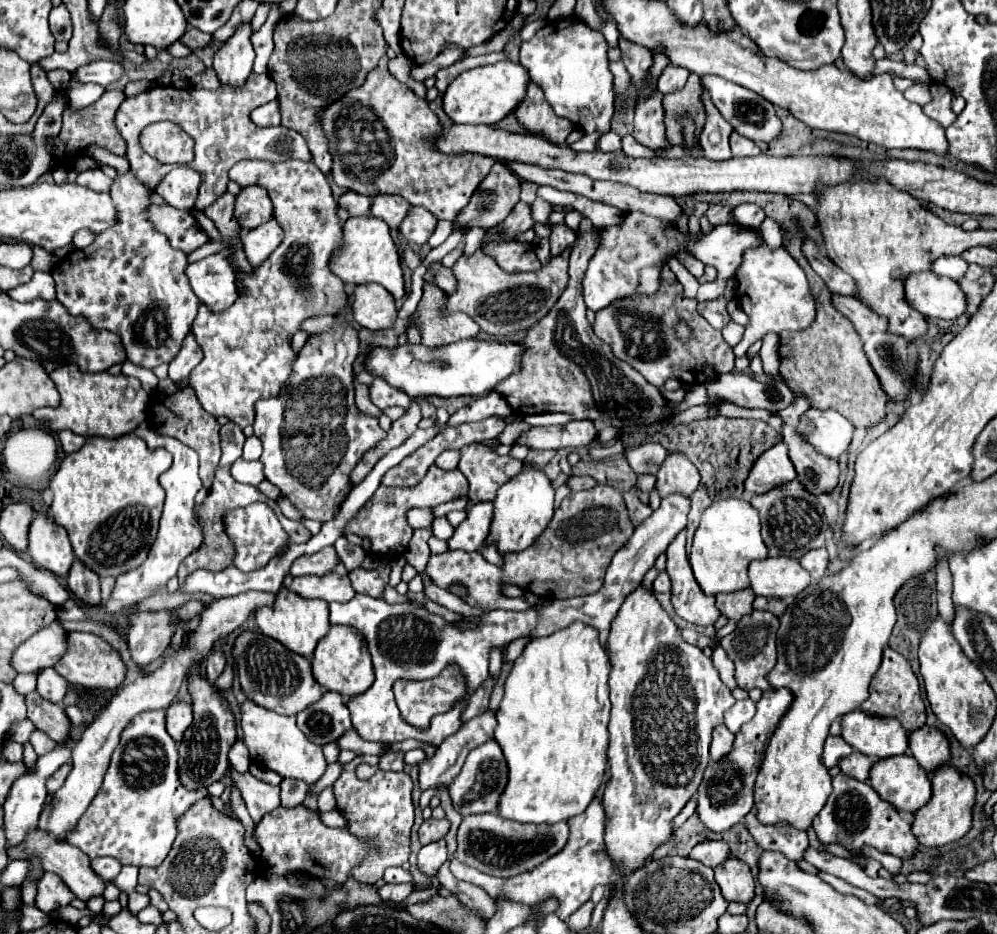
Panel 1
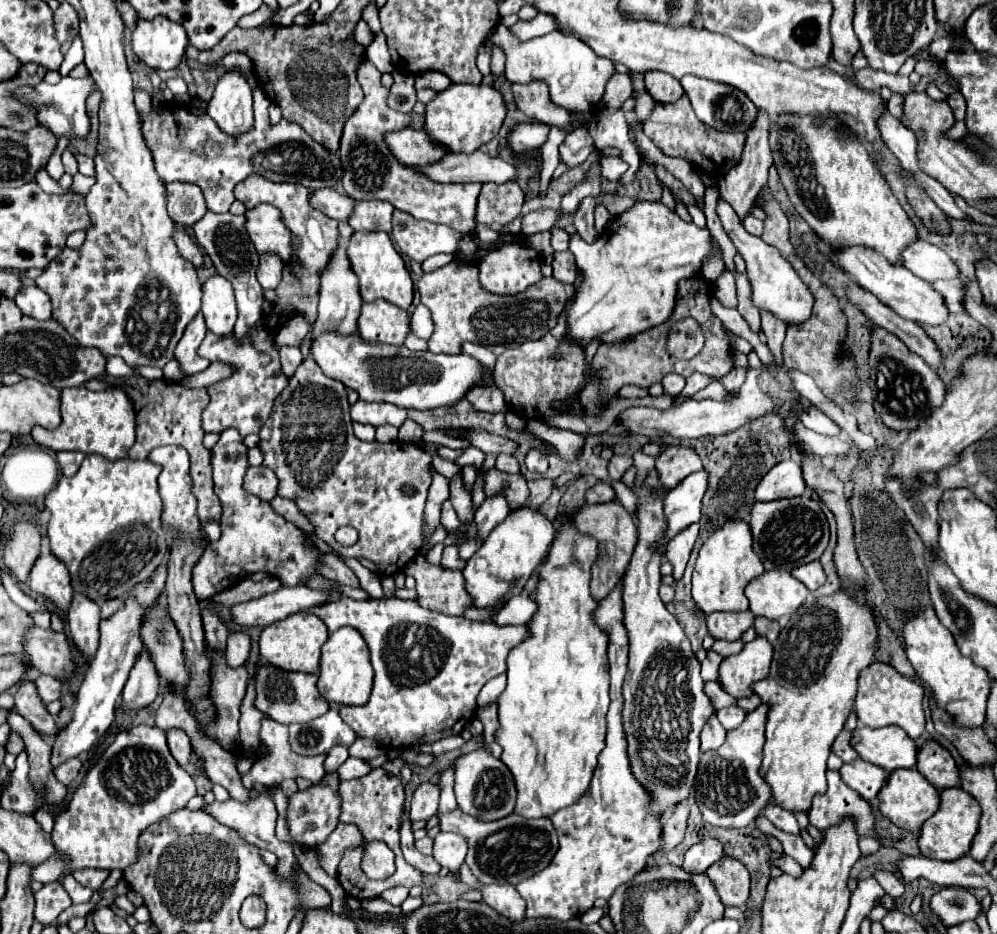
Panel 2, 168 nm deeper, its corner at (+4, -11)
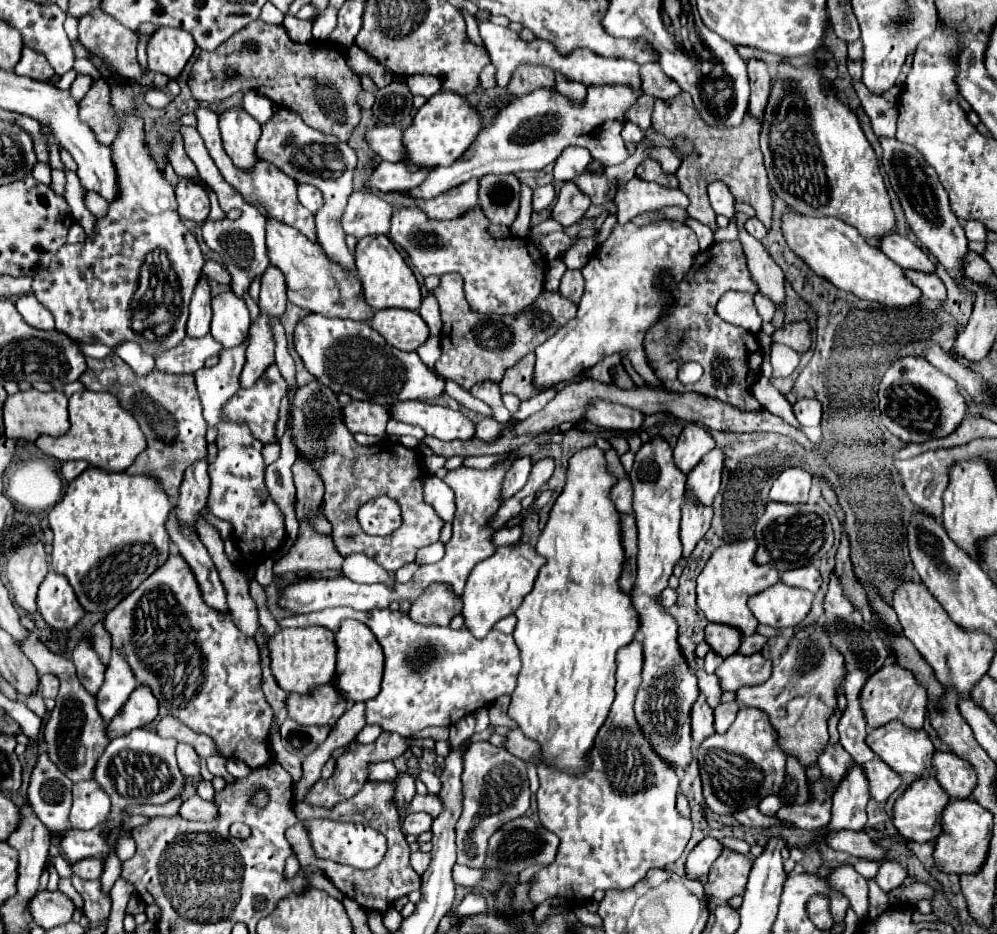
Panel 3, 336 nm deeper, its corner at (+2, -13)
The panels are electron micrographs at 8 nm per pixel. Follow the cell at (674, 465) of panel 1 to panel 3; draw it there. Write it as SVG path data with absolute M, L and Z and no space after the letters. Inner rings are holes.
M688 425L682 429L678 443L674 447L674 465L682 473L688 473L712 449L714 449L714 439L702 427Z

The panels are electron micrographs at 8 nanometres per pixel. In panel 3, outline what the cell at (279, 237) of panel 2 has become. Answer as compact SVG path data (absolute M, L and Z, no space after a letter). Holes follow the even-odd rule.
M268 219L266 245L270 263L278 267L286 277L290 303L310 313L320 313L324 317L344 317L344 319L350 317L356 321L372 319L374 309L368 307L368 303L364 303L364 299L360 297L360 281L354 275L348 275L336 263L328 261L318 243L312 243L300 231L282 221Z

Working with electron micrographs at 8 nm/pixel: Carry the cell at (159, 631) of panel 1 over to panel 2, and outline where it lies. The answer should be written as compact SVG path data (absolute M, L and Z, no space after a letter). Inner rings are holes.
M142 653L130 671L130 677L126 681L126 687L122 691L122 711L140 711L148 707L160 689L160 679L154 669L154 663L150 663L150 655Z

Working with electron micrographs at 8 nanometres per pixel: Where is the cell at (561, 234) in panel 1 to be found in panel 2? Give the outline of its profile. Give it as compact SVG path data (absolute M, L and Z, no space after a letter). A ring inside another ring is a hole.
M562 251L562 253L554 253L554 277L562 283L570 283L574 285L576 277L578 277L578 269L574 263L574 255L570 251Z

